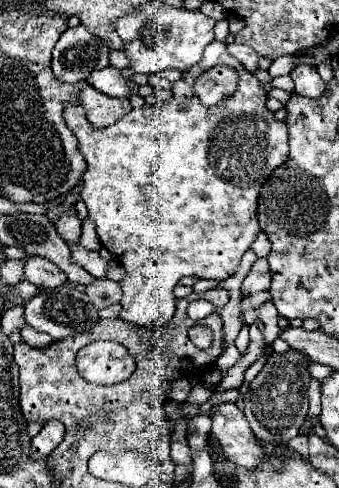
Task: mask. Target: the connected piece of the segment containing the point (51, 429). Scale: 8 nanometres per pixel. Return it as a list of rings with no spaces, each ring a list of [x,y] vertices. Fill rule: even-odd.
[[[51,420],[49,424],[43,426],[43,430],[31,440],[31,454],[29,458],[31,460],[41,460],[41,458],[47,458],[57,446],[59,442],[63,440],[65,436],[65,428],[59,420]]]

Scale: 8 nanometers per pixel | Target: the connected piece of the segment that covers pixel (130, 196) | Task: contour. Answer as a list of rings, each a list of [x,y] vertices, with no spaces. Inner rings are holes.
[[[213,40],[205,48],[201,62],[197,62],[197,64],[193,64],[193,68],[187,68],[185,72],[181,72],[181,80],[173,82],[173,88],[171,90],[173,90],[173,98],[171,100],[165,100],[165,102],[161,102],[157,106],[145,104],[143,108],[133,108],[129,114],[125,114],[121,120],[117,120],[115,124],[111,124],[107,128],[93,128],[87,122],[85,110],[79,104],[71,104],[71,106],[65,108],[65,122],[73,130],[73,134],[77,136],[81,154],[87,160],[87,172],[83,174],[83,192],[81,192],[81,198],[87,204],[89,216],[93,218],[93,222],[97,226],[97,234],[99,234],[101,244],[115,256],[115,260],[125,270],[125,276],[119,282],[121,284],[121,290],[123,290],[123,298],[121,298],[123,310],[121,310],[119,318],[121,320],[127,320],[131,324],[137,324],[137,326],[145,326],[147,330],[161,328],[163,324],[167,324],[173,318],[173,312],[175,312],[175,294],[173,294],[173,288],[177,286],[177,282],[183,276],[199,276],[199,278],[207,278],[207,280],[225,280],[225,278],[229,278],[229,276],[235,274],[235,270],[237,270],[237,266],[241,262],[241,256],[251,248],[253,240],[261,232],[259,222],[257,222],[257,200],[259,200],[259,192],[261,192],[263,180],[275,168],[283,166],[287,162],[287,158],[289,158],[289,144],[287,144],[287,140],[289,140],[289,128],[287,128],[287,124],[281,122],[281,120],[277,120],[273,116],[273,112],[265,106],[265,102],[267,102],[267,90],[263,88],[263,84],[251,72],[245,72],[245,66],[237,58],[233,58],[227,52],[227,44],[225,42]],[[219,64],[221,66],[227,66],[227,68],[233,68],[239,74],[237,90],[235,90],[235,94],[231,98],[227,98],[227,100],[223,100],[223,102],[219,102],[215,106],[205,106],[197,98],[197,94],[193,90],[193,82],[203,72],[207,72],[209,68],[219,66]]]

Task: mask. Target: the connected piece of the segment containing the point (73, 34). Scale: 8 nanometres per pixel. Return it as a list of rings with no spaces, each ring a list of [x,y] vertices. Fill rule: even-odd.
[[[77,26],[61,34],[53,48],[53,74],[59,82],[75,84],[85,80],[93,70],[109,66],[109,48],[87,28]]]

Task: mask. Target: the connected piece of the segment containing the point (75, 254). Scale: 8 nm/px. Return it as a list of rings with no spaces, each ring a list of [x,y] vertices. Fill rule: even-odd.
[[[79,242],[77,244],[69,244],[71,248],[71,260],[81,266],[83,270],[87,270],[91,276],[95,278],[105,278],[107,272],[107,262],[99,256],[99,252],[95,250],[85,250]]]

